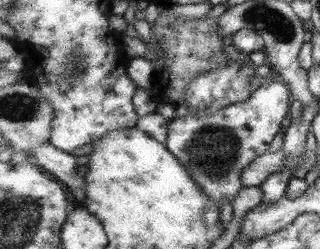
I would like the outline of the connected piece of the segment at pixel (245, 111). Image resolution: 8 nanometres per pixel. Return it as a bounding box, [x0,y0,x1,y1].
[166,75,293,206]

